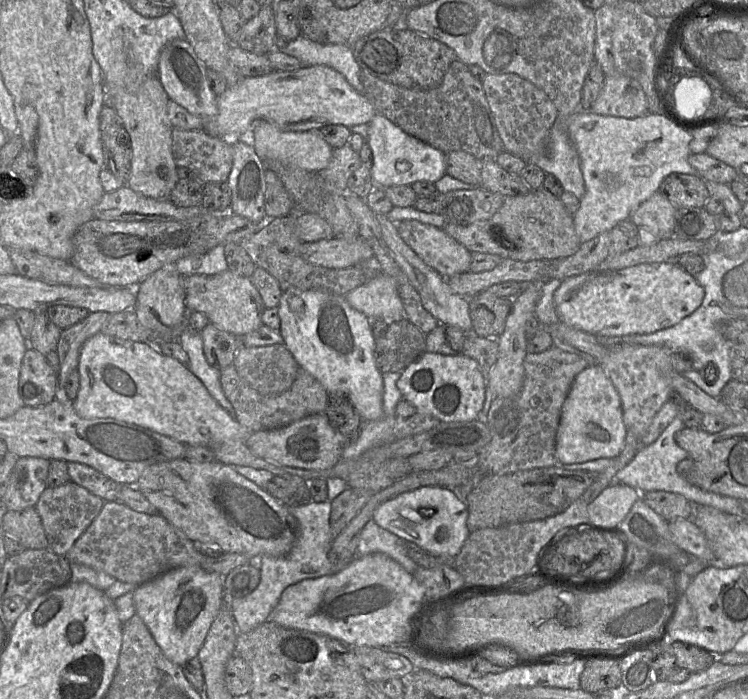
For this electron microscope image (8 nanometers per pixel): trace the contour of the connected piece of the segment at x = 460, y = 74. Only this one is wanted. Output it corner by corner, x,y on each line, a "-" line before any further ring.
458,59
450,64
441,83
433,89
400,87
363,69
360,71
360,80
364,87
364,96
377,113
385,116
407,134
445,154
463,151
478,160
496,160
505,151
482,82
471,74
468,65

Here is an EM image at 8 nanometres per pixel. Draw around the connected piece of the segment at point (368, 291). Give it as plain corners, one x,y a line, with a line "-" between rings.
379,272
366,283
347,293
344,298
370,320
387,323
406,318
395,280

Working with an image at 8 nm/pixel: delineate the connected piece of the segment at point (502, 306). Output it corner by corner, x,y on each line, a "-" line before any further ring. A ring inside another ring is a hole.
487,291
467,298
473,331
481,337
497,339
505,329
512,308
510,298
498,297

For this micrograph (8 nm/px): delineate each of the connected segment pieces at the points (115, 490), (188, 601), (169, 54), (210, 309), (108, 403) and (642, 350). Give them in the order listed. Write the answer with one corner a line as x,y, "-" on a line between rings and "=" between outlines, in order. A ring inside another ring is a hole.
67,462
67,467
71,482
85,488
104,501
119,501
123,484
117,483
94,468
79,462
=
195,566
179,567
136,586
133,591
136,614
174,664
181,667
197,657
212,622
223,607
222,577
=
175,39
161,50
157,76
170,101
176,102
195,116
211,117
217,112
217,97
211,90
207,69
186,39
=
230,270
209,276
203,291
186,292
184,302
188,310
205,314
210,323
237,337
242,337
263,325
261,317
266,309
251,279
238,276
=
98,332
91,338
89,338
81,347
79,355
79,363
77,370
80,375
80,388
76,398
71,401
71,404
77,414
84,418
114,418
124,422
132,423
150,429
162,435
175,439
185,445
203,446
212,448
218,446
227,441
239,441
245,443
250,434
254,431
250,431
243,427
238,421
233,418
208,392
203,383
179,361
163,354
154,346
145,342
135,342
129,340
121,340
117,338
105,335
102,332
=
663,344
630,345
611,349
599,362
619,393
627,431
639,441
663,404
675,394
673,380
675,373
679,372
672,363
674,353
672,348

